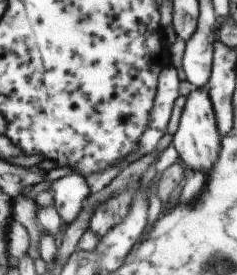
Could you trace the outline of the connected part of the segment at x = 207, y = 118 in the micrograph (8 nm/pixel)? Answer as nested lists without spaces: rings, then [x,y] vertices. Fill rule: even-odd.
[[[207,88],[192,91],[187,96],[187,103],[181,115],[177,132],[173,135],[173,147],[177,150],[179,161],[193,171],[207,173],[219,157],[221,138],[217,127],[215,111]]]

